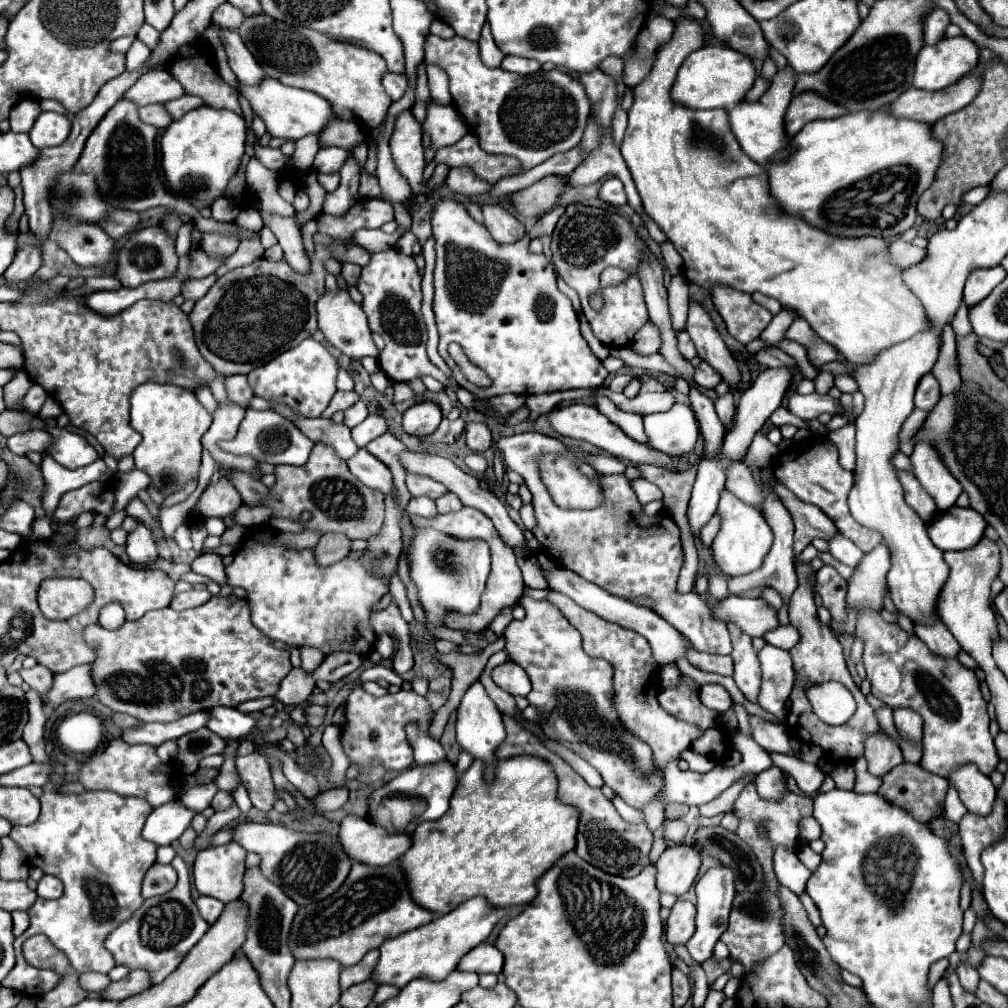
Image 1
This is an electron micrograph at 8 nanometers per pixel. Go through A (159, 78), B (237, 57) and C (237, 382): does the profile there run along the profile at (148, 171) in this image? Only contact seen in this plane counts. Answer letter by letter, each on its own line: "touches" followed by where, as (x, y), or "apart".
A: touches (131, 102)
B: apart
C: apart

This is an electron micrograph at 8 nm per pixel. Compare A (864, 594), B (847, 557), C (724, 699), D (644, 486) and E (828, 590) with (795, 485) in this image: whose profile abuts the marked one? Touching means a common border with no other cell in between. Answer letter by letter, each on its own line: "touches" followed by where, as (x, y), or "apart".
A: touches (874, 548)
B: touches (851, 541)
C: apart
D: apart
E: apart

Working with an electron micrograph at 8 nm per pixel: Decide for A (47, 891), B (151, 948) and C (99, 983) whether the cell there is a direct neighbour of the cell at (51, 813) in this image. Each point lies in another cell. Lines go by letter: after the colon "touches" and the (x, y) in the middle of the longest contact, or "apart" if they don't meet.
A: touches (62, 887)
B: touches (115, 928)
C: touches (93, 971)

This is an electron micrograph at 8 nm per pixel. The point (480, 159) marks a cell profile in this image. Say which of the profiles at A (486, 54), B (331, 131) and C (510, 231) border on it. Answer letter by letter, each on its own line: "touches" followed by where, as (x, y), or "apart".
A: apart
B: apart
C: apart

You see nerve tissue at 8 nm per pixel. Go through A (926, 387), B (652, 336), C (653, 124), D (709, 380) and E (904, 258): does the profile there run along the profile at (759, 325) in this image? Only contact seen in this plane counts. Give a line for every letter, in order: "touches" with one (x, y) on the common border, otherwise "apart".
A: apart
B: apart
C: touches (732, 287)
D: apart
E: apart

